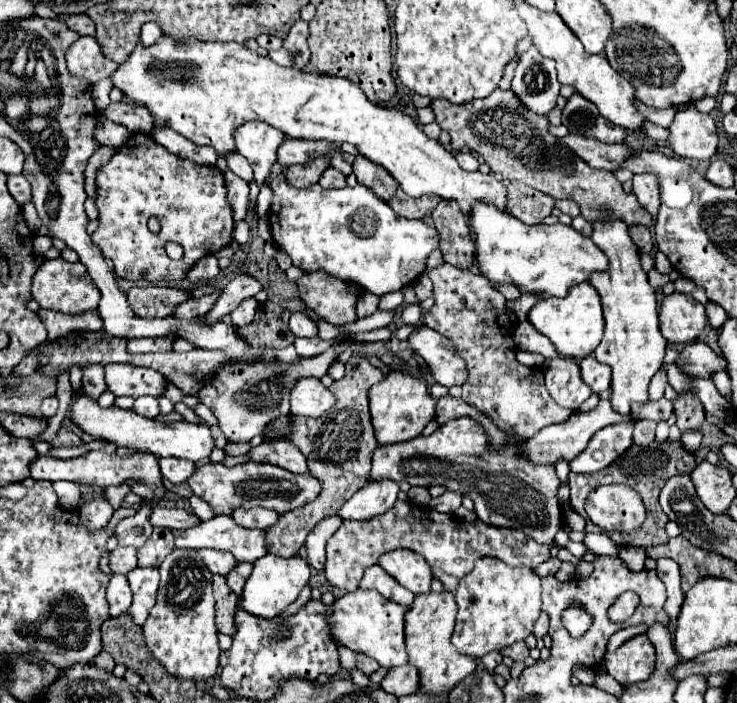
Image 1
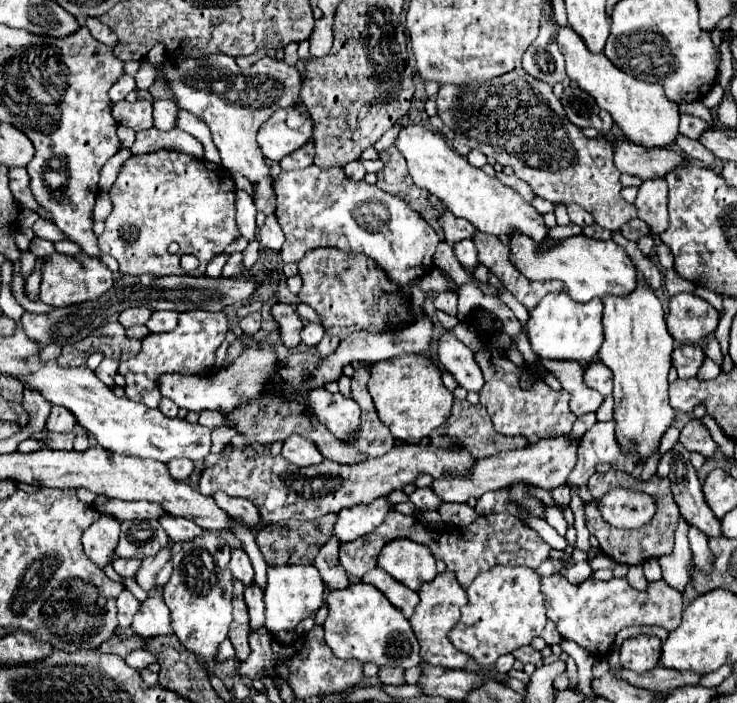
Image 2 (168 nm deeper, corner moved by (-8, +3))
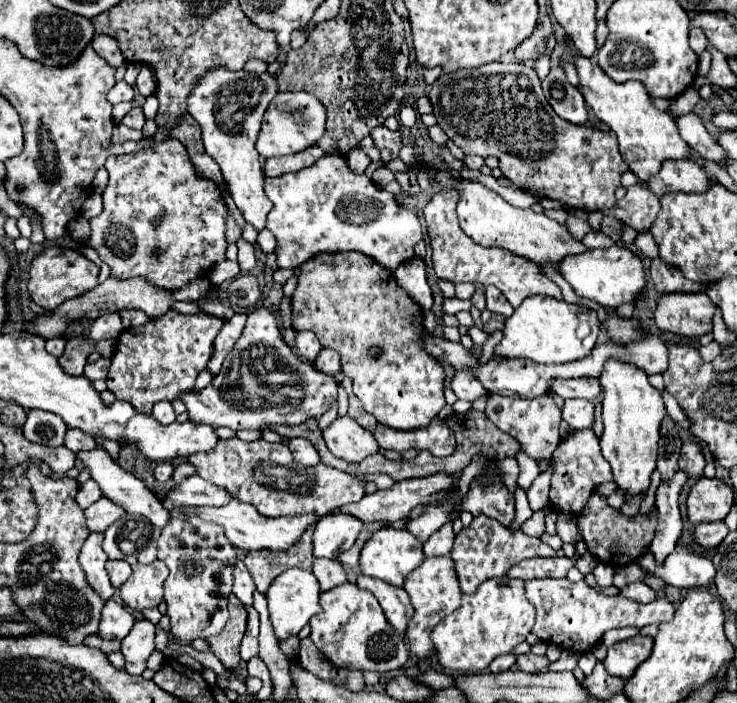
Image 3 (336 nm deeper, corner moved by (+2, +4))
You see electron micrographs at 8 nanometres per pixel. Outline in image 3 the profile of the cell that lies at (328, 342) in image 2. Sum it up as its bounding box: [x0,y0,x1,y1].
[314,349,342,375]

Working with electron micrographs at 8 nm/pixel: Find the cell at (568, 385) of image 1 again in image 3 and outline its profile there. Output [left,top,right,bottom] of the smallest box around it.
[562,399,594,431]

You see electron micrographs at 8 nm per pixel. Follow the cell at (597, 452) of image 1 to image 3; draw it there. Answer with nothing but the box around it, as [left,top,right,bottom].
[550,429,612,515]

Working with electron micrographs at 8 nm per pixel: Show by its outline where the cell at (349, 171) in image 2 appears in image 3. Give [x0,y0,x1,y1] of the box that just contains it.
[346,149,372,173]

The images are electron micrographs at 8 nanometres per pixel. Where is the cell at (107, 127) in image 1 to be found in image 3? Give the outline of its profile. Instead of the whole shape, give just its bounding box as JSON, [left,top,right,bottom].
[112,123,142,143]

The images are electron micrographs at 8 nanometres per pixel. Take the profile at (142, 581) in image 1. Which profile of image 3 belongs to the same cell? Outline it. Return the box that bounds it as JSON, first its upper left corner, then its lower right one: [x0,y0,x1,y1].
[120,619,154,675]

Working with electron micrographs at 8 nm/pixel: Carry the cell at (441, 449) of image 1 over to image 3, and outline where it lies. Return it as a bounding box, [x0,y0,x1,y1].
[188,437,364,517]

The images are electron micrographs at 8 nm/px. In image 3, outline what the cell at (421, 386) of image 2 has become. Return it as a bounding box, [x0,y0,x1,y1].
[292,253,446,431]

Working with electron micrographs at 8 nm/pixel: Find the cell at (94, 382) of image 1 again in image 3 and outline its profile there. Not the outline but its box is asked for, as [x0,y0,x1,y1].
[84,357,110,381]

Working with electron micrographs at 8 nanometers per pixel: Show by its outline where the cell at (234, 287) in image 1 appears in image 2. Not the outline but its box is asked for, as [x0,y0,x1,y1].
[120,310,230,408]

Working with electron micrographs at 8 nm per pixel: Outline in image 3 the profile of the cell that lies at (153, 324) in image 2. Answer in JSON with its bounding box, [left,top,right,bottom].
[120,309,148,329]

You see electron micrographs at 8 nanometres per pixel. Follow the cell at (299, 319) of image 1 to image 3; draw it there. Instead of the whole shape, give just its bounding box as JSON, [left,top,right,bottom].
[296,331,322,363]

